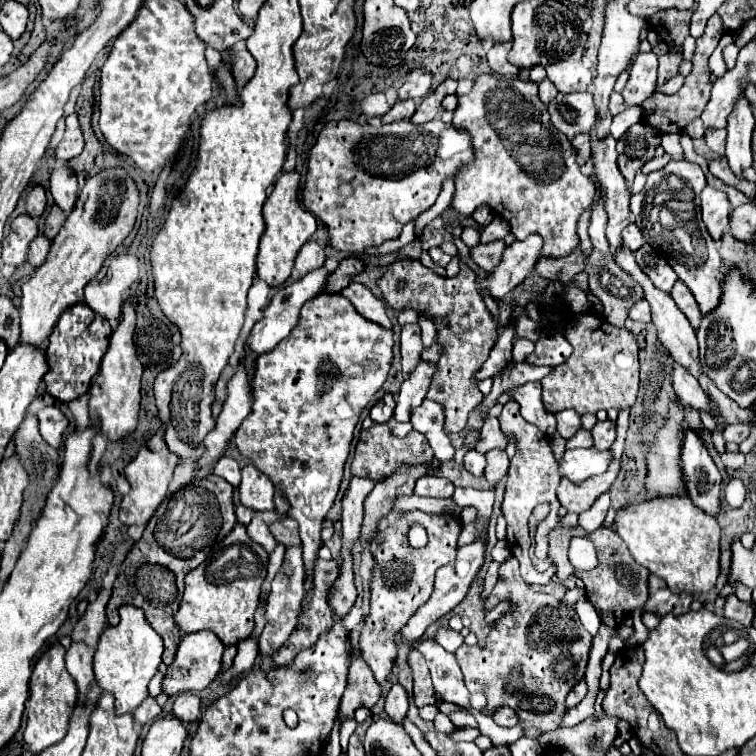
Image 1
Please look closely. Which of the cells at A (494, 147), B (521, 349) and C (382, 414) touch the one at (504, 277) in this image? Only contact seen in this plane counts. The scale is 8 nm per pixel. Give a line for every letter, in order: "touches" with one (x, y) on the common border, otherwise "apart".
A: touches (530, 235)
B: apart
C: apart

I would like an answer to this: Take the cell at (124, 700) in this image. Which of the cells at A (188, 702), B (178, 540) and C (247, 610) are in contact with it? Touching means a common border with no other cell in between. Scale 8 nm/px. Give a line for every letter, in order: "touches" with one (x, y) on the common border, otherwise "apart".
A: apart
B: touches (147, 623)
C: apart

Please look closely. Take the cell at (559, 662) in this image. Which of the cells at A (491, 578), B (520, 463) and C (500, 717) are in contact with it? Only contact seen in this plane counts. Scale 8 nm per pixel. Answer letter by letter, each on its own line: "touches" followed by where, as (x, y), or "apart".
A: touches (495, 584)
B: touches (521, 574)
C: touches (511, 709)

